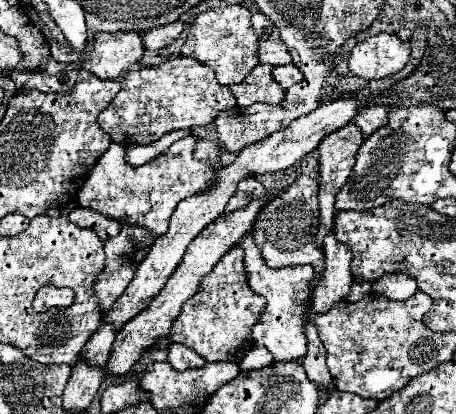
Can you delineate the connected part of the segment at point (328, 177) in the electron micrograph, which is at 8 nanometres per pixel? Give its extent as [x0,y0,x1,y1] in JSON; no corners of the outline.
[315,123,363,247]

